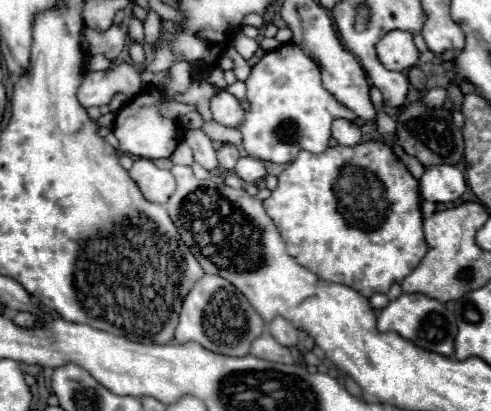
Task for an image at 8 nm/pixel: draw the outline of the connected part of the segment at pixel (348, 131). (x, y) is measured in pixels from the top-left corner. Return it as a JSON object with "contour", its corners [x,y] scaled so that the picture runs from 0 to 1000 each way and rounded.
{"contour":[[[682,292],[678,336],[699,355],[727,355],[735,345],[735,316],[711,292]]]}

